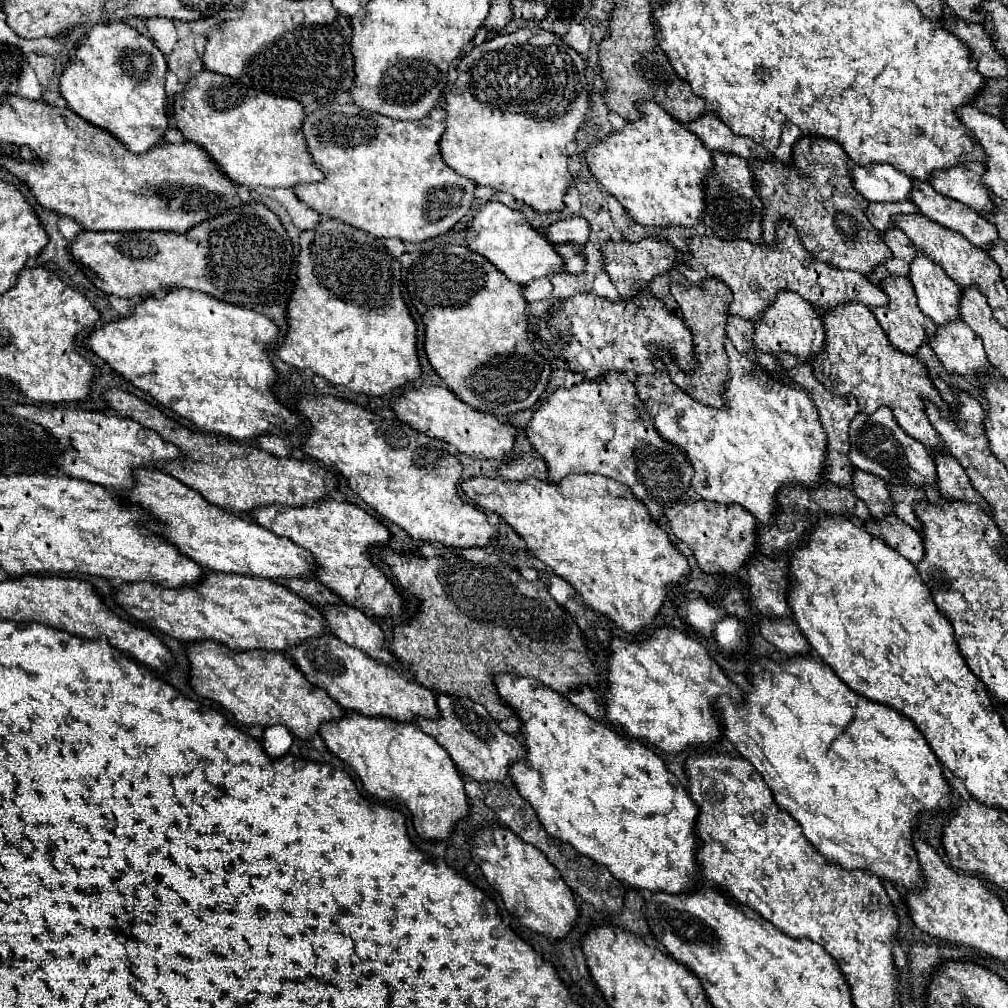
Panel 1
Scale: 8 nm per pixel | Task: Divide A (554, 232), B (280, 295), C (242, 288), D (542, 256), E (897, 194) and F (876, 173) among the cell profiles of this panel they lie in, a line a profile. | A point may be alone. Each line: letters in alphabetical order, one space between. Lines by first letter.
A
B C
D
E F

